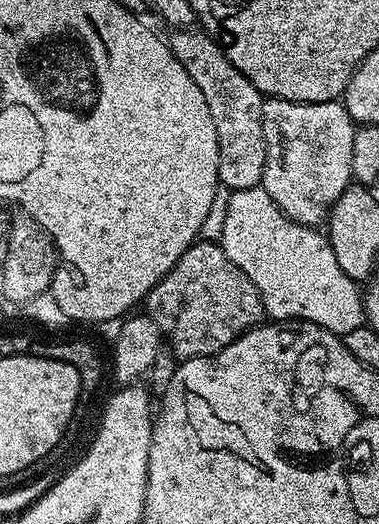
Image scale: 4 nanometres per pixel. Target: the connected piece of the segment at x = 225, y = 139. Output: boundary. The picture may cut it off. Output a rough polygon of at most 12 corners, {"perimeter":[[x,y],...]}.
{"perimeter":[[203,30],[168,45],[217,130],[220,184],[259,185],[263,94]]}

